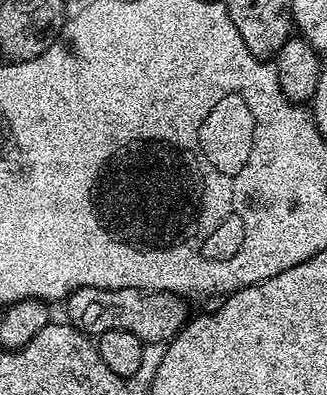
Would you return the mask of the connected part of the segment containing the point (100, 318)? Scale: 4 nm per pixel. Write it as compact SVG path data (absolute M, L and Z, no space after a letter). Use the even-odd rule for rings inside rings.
M83 287L70 293L64 302L68 324L86 335L100 335L107 331L131 331L146 346L168 343L185 328L186 298L176 293L154 293L143 289L104 289ZM66 304L66 305L65 305Z

